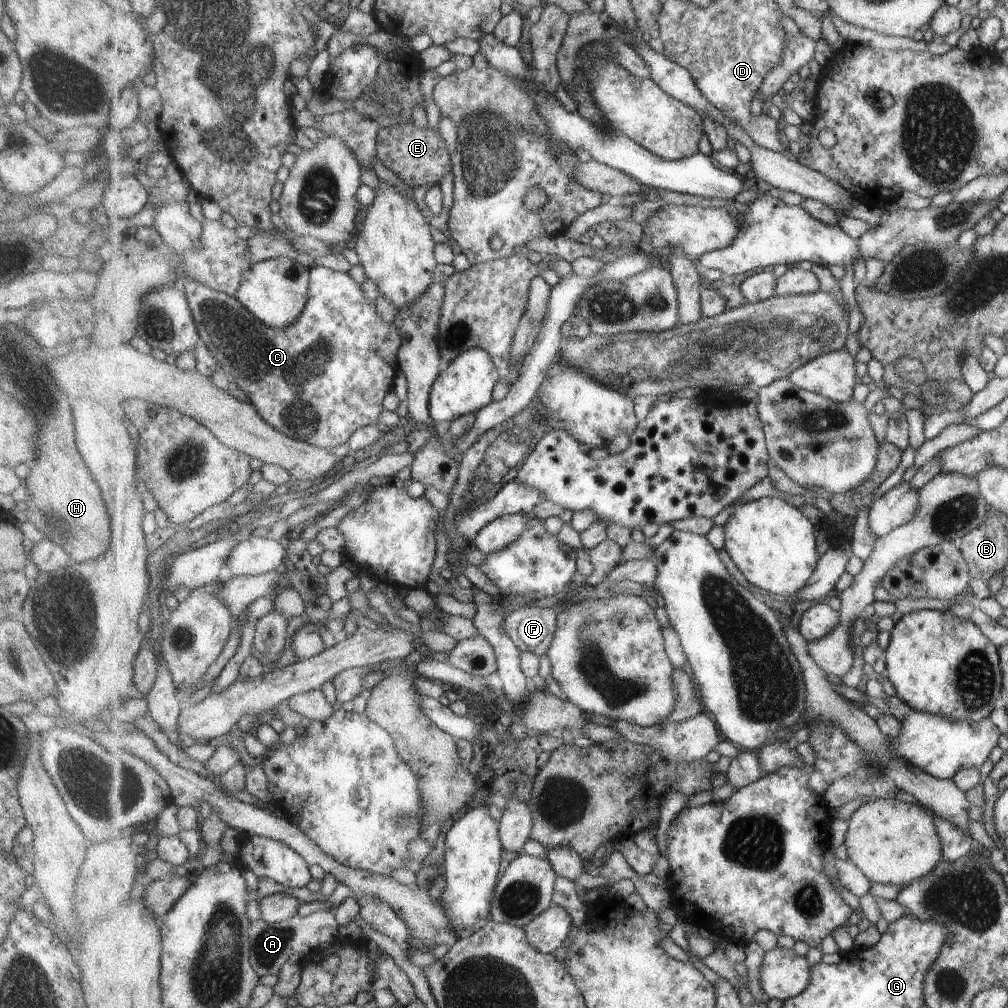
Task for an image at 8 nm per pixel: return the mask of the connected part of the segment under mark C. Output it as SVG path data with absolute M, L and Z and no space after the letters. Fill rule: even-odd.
M317 265L310 268L309 298L304 313L288 327L281 328L261 322L236 296L191 279L180 266L175 268L175 276L188 296L199 338L205 338L205 344L217 356L217 367L230 377L233 388L242 390L243 400L253 404L271 426L291 438L332 449L347 443L361 427L378 424L384 411L383 398L393 388L399 370L398 352L407 335L394 322L387 324L377 314L374 303L365 300L360 284L349 274Z

